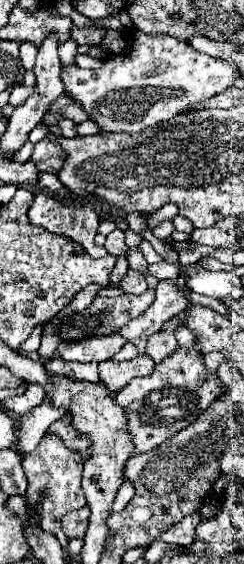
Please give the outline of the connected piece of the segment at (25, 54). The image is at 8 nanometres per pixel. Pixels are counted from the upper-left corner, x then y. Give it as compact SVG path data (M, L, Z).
M24 42L19 47L19 58L25 70L33 70L37 57L37 48L30 42Z

